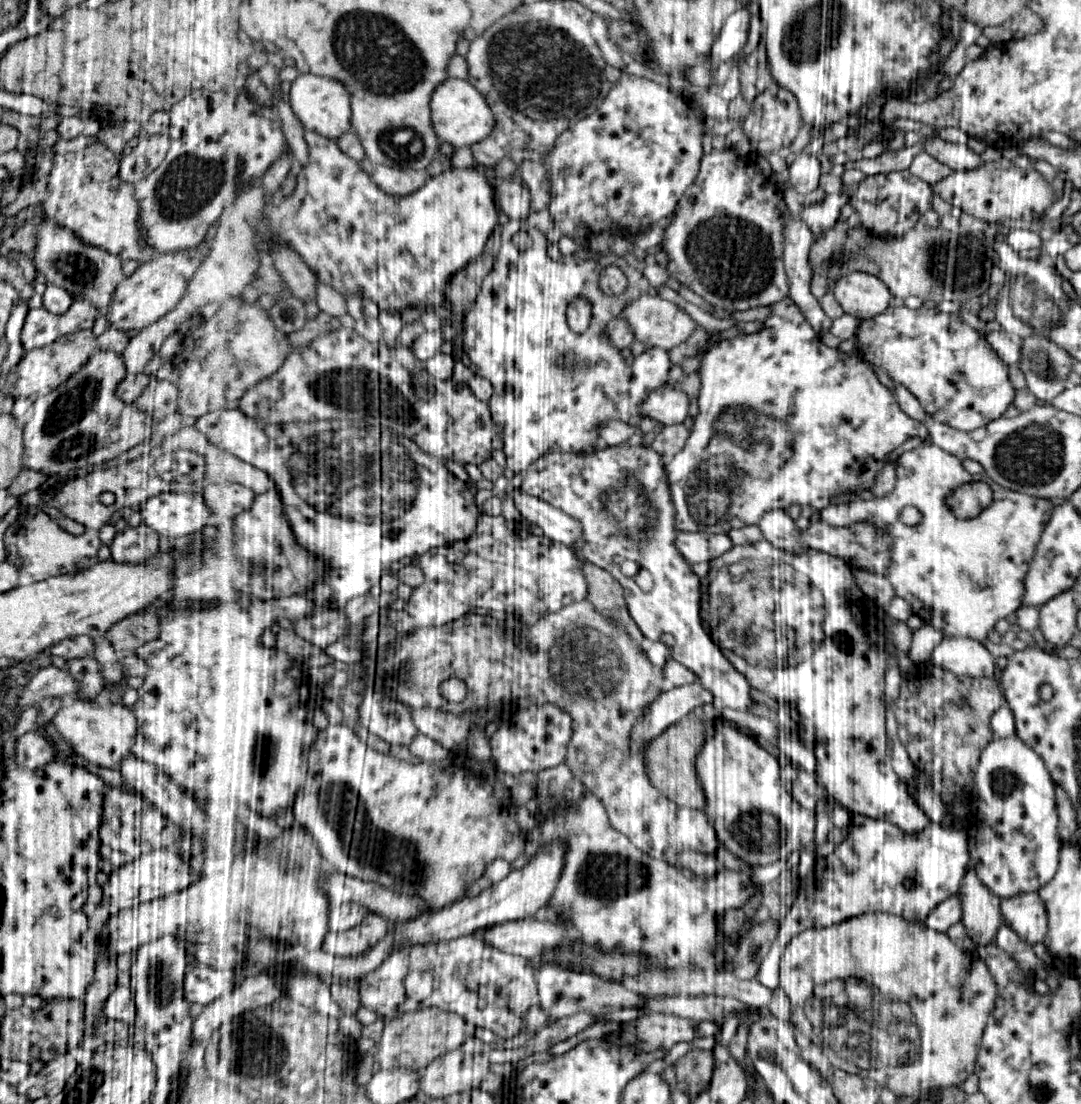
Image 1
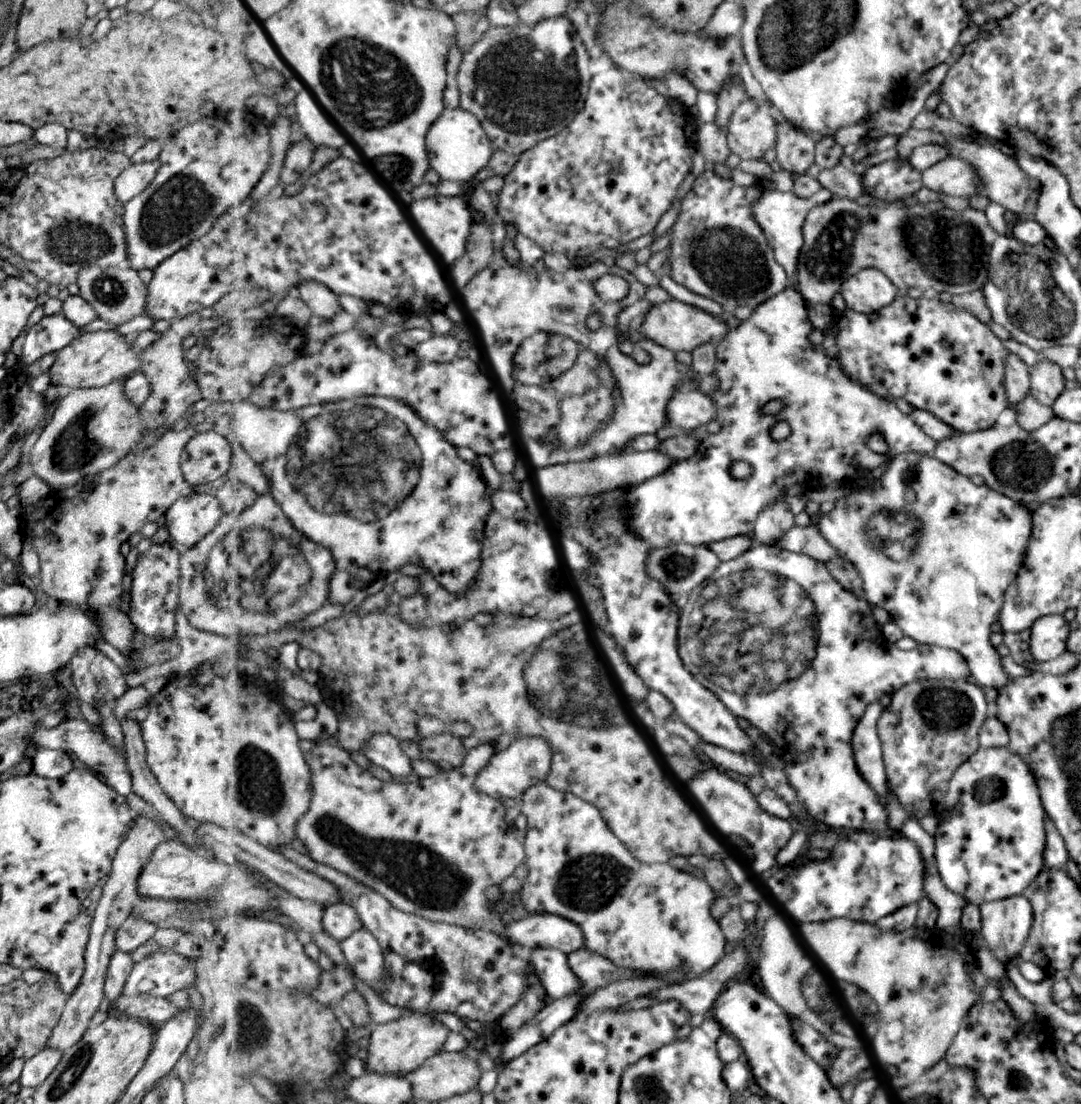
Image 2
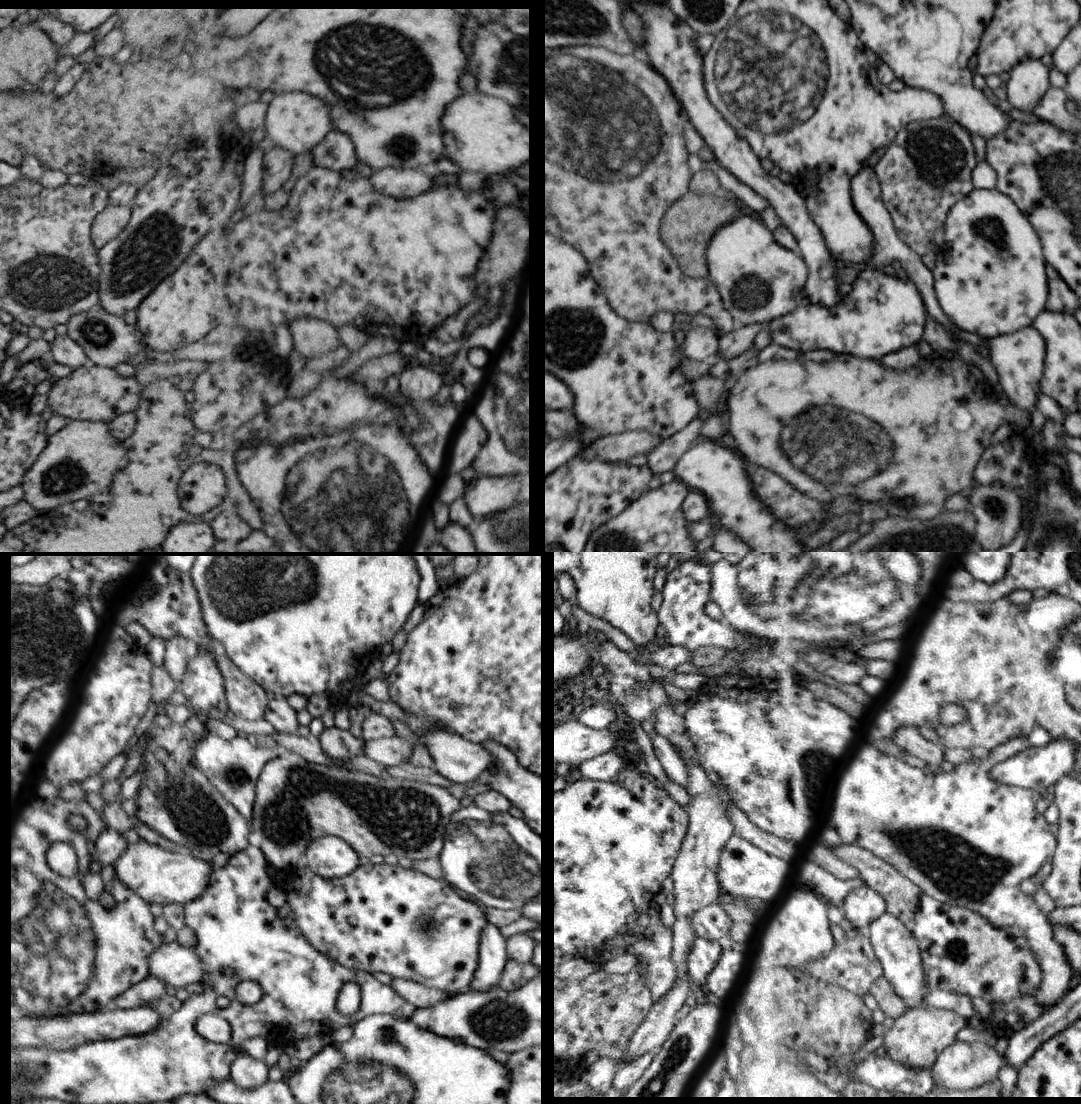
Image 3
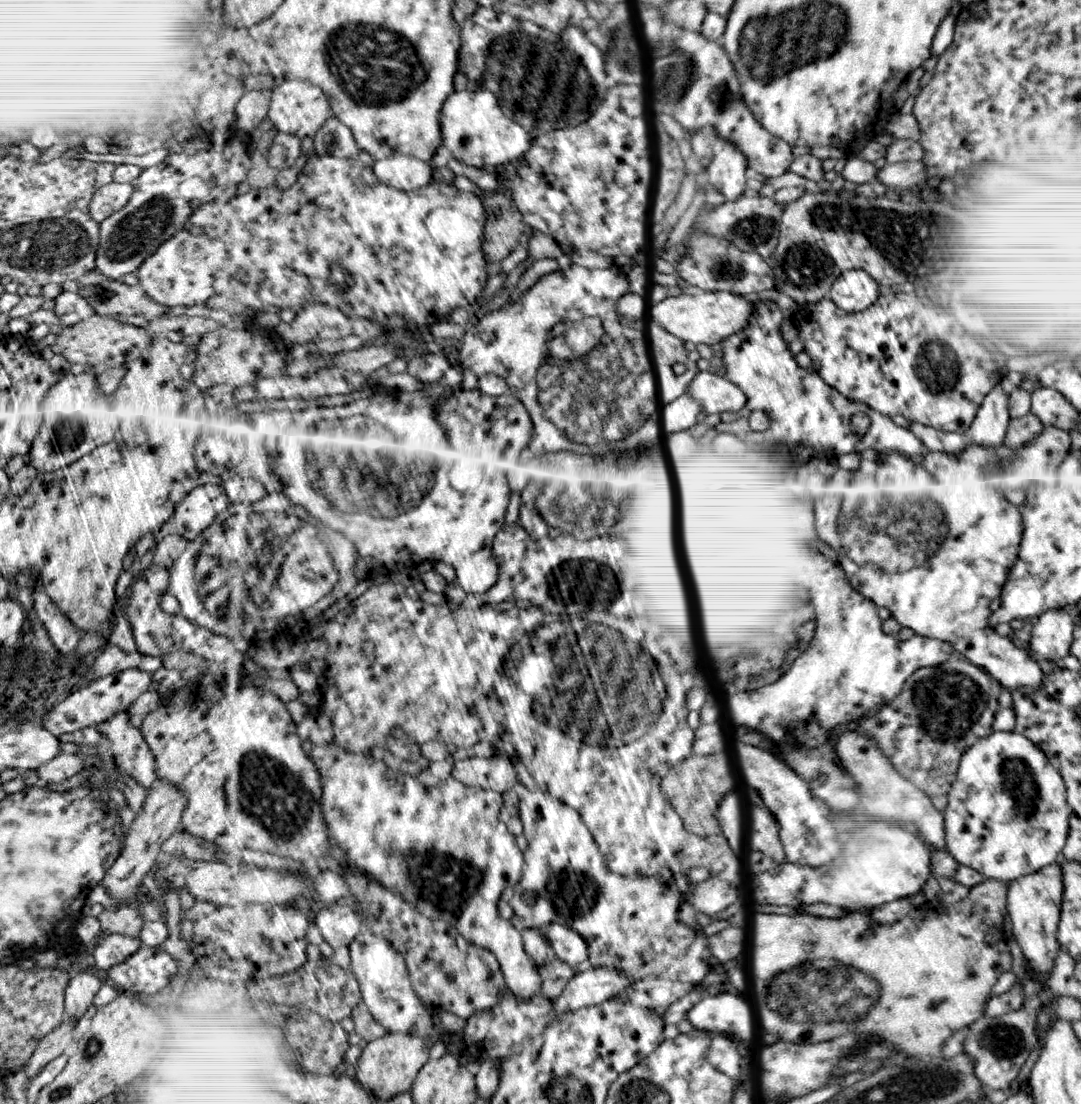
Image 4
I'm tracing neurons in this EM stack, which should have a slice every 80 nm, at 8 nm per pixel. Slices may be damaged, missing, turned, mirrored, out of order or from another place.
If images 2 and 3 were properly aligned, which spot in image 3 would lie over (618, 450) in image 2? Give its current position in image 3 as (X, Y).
(90, 1004)

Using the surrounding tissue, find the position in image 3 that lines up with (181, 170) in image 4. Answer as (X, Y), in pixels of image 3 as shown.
(176, 192)

